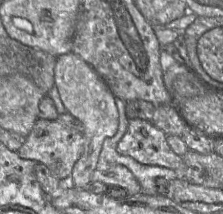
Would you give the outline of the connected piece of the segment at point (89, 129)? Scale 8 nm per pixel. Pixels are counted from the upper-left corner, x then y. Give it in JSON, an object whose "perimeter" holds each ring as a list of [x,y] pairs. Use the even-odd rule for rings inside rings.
{"perimeter":[[[72,52],[57,57],[55,86],[67,112],[78,119],[84,128],[83,152],[72,168],[68,184],[85,189],[91,182],[91,175],[96,169],[104,139],[114,136],[117,132],[119,113],[115,96],[97,72],[81,57]]]}

